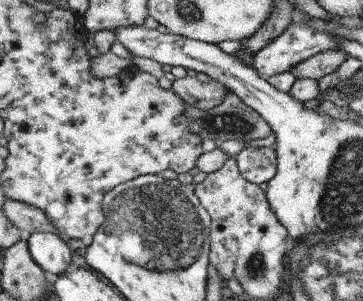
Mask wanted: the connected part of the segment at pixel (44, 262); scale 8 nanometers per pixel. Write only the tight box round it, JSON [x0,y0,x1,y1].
[26,232,72,276]

